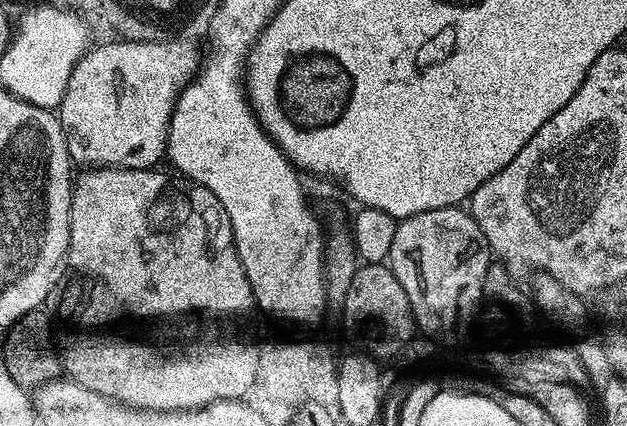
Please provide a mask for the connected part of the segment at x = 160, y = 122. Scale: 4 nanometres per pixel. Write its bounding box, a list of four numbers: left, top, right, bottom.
[56,36,204,170]

